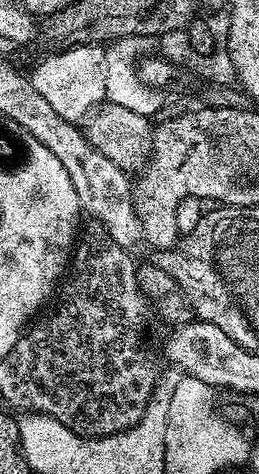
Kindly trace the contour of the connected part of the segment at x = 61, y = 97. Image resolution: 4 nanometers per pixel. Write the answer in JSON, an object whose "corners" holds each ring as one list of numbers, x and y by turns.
{"corners":[[102,45,93,46,68,46,54,51,56,54,47,54,35,66,35,71,30,71,31,86,45,98,49,108,57,112,71,123,78,123,86,119,106,99,106,56,107,50]]}

